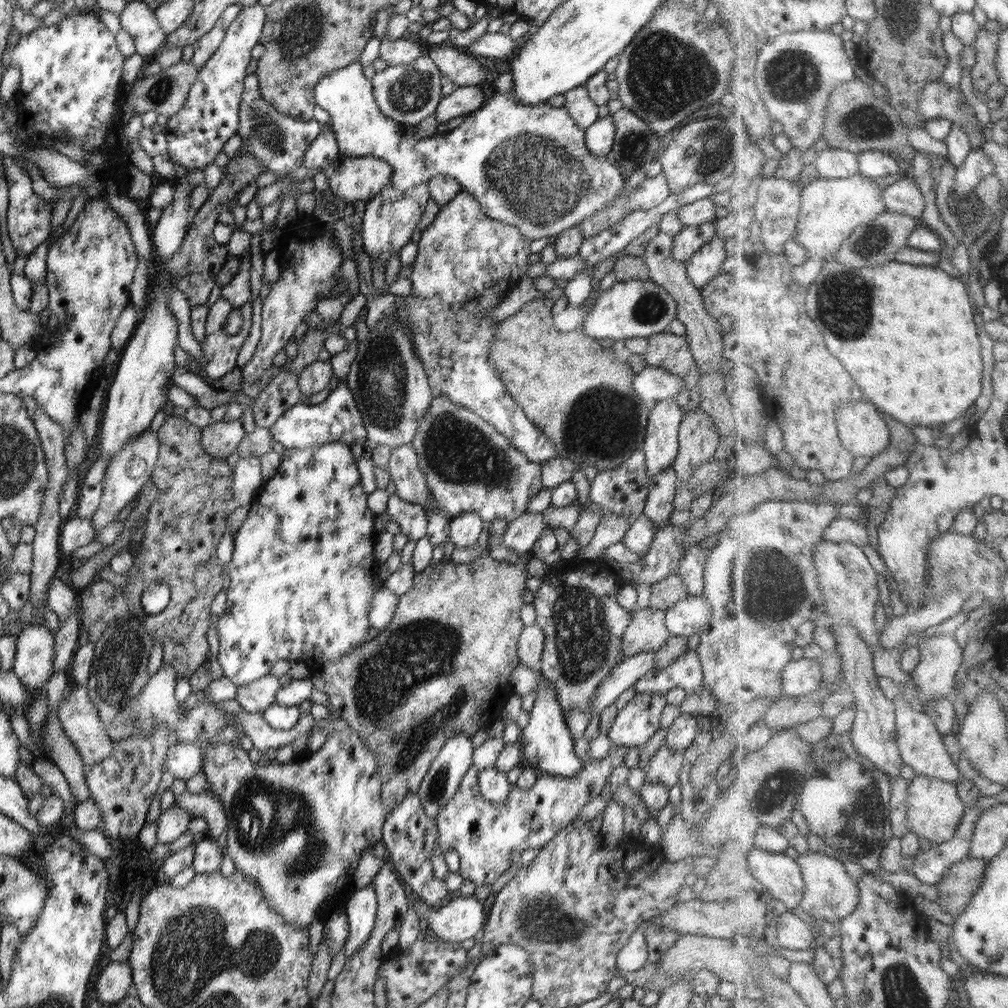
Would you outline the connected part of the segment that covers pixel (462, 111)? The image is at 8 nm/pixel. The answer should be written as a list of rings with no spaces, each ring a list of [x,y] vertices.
[[[459,86],[450,95],[442,97],[434,115],[439,125],[448,123],[454,118],[476,112],[486,101],[486,94],[481,86]]]

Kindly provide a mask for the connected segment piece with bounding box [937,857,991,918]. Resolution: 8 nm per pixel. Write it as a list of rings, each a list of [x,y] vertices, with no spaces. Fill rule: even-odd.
[[[976,857],[956,863],[950,876],[937,886],[941,896],[938,904],[955,918],[964,914],[982,889],[989,866],[991,861]]]

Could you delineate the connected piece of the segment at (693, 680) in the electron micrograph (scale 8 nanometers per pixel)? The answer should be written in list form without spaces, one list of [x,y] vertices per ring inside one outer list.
[[[686,650],[684,655],[666,668],[666,672],[654,672],[654,692],[666,695],[672,688],[683,688],[688,698],[706,689],[702,666],[694,650]]]

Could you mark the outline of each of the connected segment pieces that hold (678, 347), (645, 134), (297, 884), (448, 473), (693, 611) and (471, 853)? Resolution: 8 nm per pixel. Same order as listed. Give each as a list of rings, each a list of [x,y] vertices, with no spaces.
[[[666,330],[664,333],[653,334],[646,338],[627,338],[625,340],[625,351],[627,354],[638,354],[638,356],[642,356],[646,361],[646,366],[664,369],[682,378],[684,386],[681,392],[678,393],[675,402],[682,408],[683,413],[700,408],[702,397],[697,387],[697,380],[701,371],[697,362],[694,360],[692,352],[690,352],[689,341],[686,335],[676,335],[671,333],[670,330]]]
[[[622,108],[614,113],[612,120],[616,126],[615,142],[606,158],[620,167],[625,178],[658,159],[666,149],[660,148],[662,137],[654,134],[654,130],[650,130],[650,126],[632,111]]]
[[[352,728],[332,735],[314,753],[307,751],[289,763],[274,761],[268,766],[252,762],[242,746],[209,744],[202,772],[213,794],[223,802],[227,818],[225,854],[232,857],[236,871],[256,883],[269,905],[288,922],[308,929],[314,916],[322,918],[325,914],[320,904],[355,890],[354,872],[360,857],[367,846],[381,842],[389,810],[381,797],[376,757]]]
[[[448,395],[432,396],[432,402],[422,417],[411,444],[417,452],[420,470],[425,474],[427,489],[436,499],[438,508],[452,518],[472,512],[479,514],[484,522],[492,523],[497,518],[512,522],[527,512],[528,503],[543,489],[539,463],[528,460],[509,438],[476,413],[464,406],[452,404],[448,401]]]
[[[688,596],[666,610],[664,622],[670,635],[691,637],[700,635],[710,619],[710,604],[701,596]]]
[[[615,746],[608,753],[606,758],[597,761],[583,761],[582,770],[573,777],[552,776],[551,774],[537,773],[536,782],[530,789],[523,791],[516,784],[513,785],[509,797],[503,804],[492,804],[480,794],[478,786],[479,770],[472,765],[468,772],[461,779],[460,786],[456,794],[448,801],[448,804],[440,810],[435,816],[435,825],[437,826],[437,839],[435,842],[436,851],[445,852],[447,850],[456,850],[461,858],[460,870],[458,873],[464,878],[476,884],[477,886],[488,886],[498,881],[498,878],[509,870],[519,853],[528,848],[535,850],[541,849],[547,842],[558,834],[563,828],[576,820],[578,812],[590,802],[593,798],[603,792],[603,788],[609,784],[612,772],[616,770],[619,764],[624,764],[628,749],[624,746]]]

